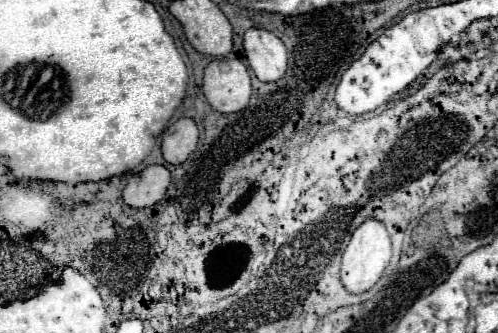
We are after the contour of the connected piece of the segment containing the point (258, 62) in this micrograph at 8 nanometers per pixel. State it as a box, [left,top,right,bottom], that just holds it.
[243,28,287,82]

